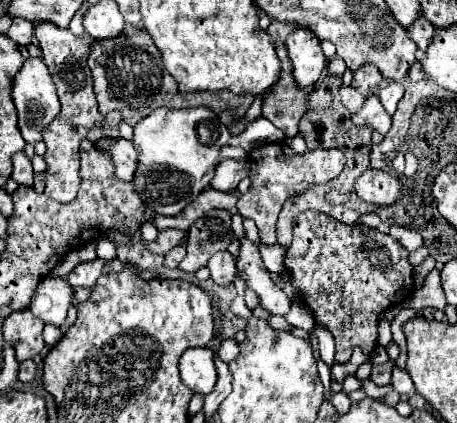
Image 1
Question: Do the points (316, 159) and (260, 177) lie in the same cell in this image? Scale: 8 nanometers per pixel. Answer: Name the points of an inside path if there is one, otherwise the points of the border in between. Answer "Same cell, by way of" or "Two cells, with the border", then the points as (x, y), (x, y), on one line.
Same cell, by way of (289, 170)

